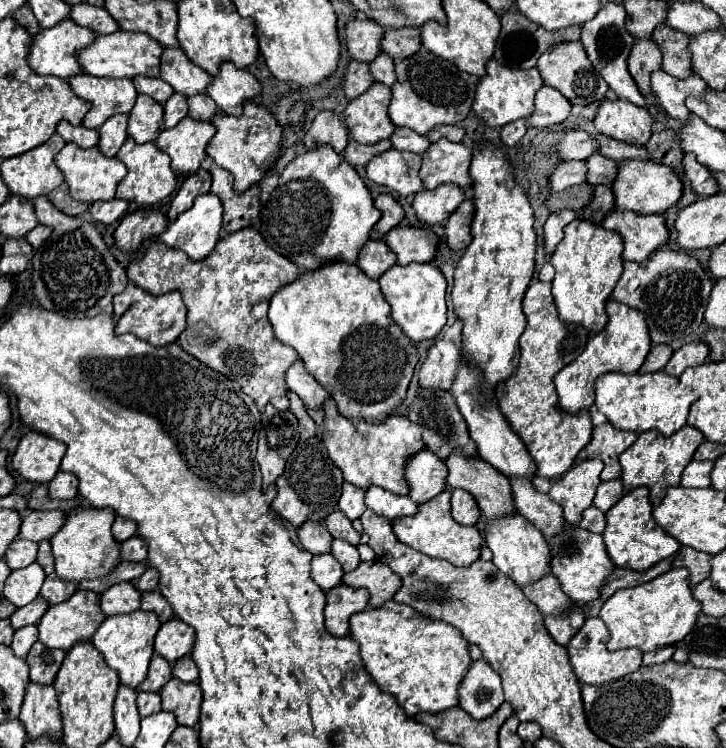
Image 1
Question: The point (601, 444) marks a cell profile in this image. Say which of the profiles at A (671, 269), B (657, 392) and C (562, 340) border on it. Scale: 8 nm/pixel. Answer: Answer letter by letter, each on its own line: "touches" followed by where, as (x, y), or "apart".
A: apart
B: touches (621, 429)
C: touches (590, 438)

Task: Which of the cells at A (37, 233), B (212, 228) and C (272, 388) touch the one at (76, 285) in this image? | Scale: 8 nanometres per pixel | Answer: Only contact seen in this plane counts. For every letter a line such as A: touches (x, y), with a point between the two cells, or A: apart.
A: touches (49, 237)
B: apart
C: touches (126, 275)

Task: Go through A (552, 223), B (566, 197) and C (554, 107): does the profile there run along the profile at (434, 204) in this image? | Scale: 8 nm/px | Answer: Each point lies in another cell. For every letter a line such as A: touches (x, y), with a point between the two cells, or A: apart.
A: apart
B: apart
C: apart

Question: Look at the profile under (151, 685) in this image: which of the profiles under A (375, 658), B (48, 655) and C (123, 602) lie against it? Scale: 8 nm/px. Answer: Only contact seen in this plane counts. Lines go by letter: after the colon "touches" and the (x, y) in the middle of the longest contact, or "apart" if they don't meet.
A: apart
B: apart
C: apart

